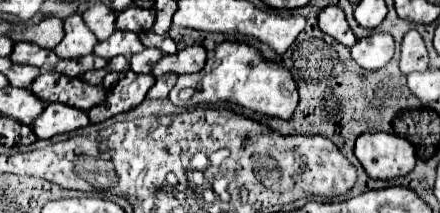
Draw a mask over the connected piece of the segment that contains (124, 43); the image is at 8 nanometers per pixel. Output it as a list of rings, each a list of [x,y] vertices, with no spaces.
[[[114,31],[110,35],[110,39],[100,41],[94,47],[94,55],[104,57],[104,59],[112,59],[116,55],[124,55],[124,57],[130,59],[134,53],[140,53],[142,49],[144,49],[144,45],[140,43],[140,39],[138,39],[136,33],[130,33],[130,31]]]

